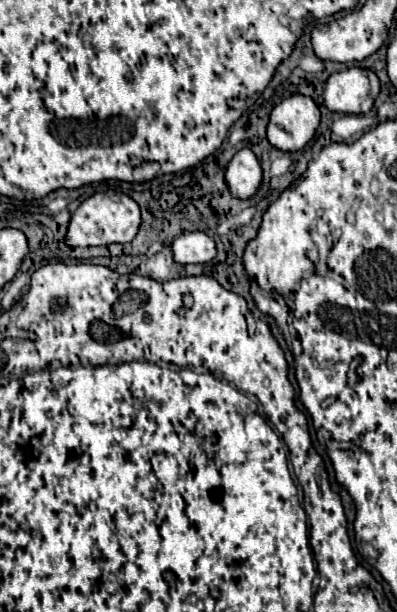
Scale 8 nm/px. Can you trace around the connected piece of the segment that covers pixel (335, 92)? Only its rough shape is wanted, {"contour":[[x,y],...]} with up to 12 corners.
{"contour":[[352,66],[328,76],[324,104],[364,114],[374,106],[378,76]]}

